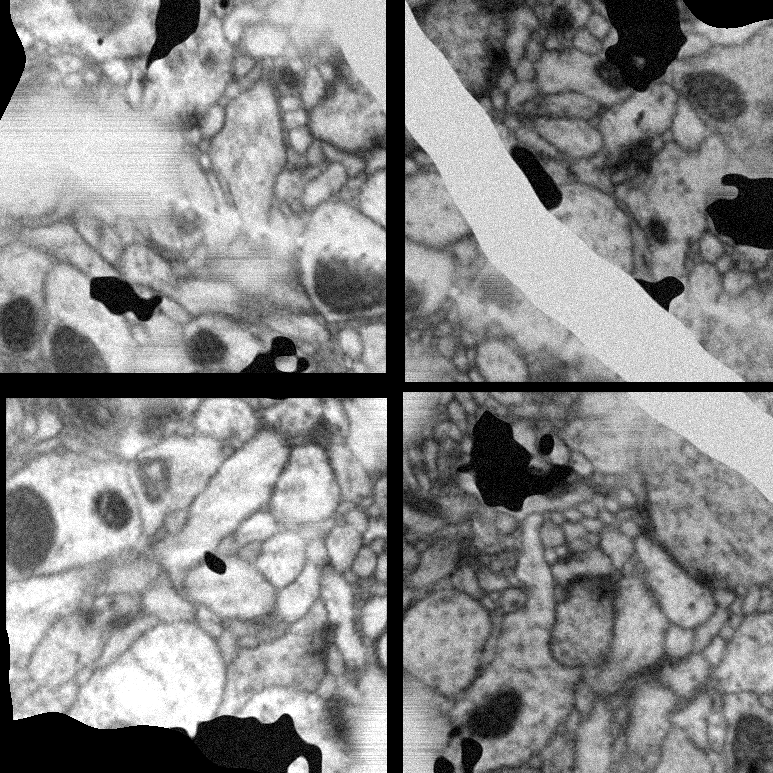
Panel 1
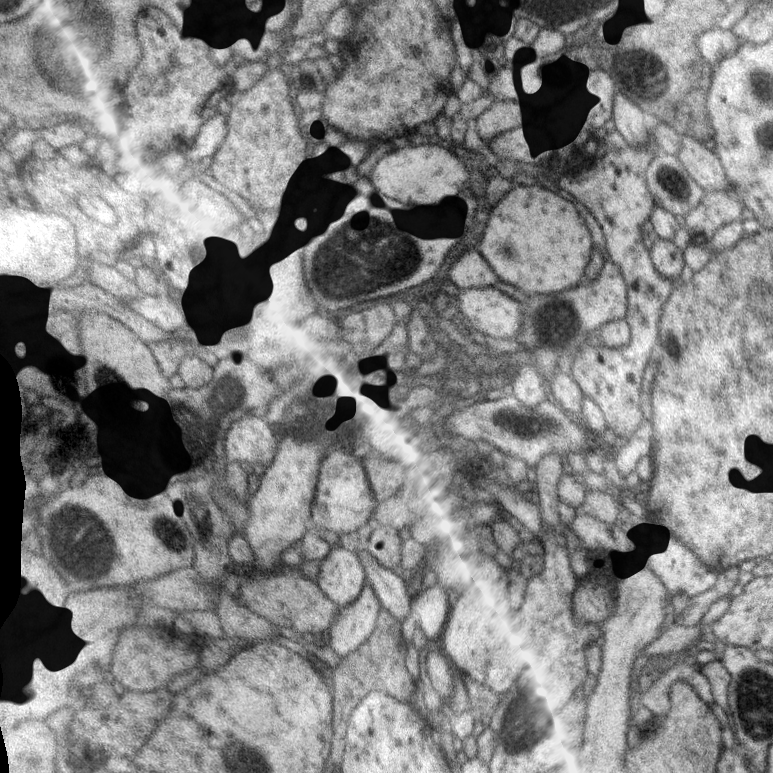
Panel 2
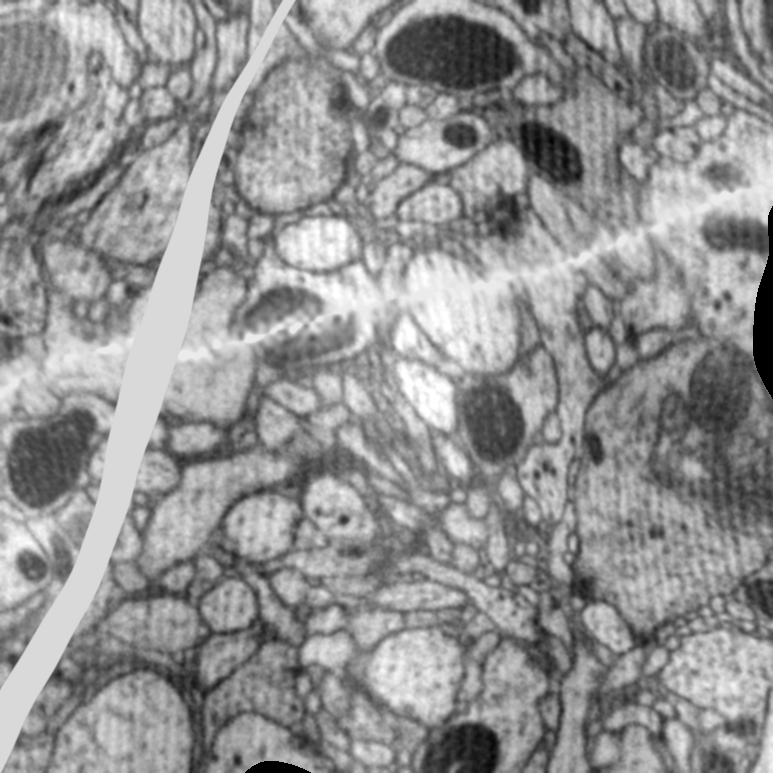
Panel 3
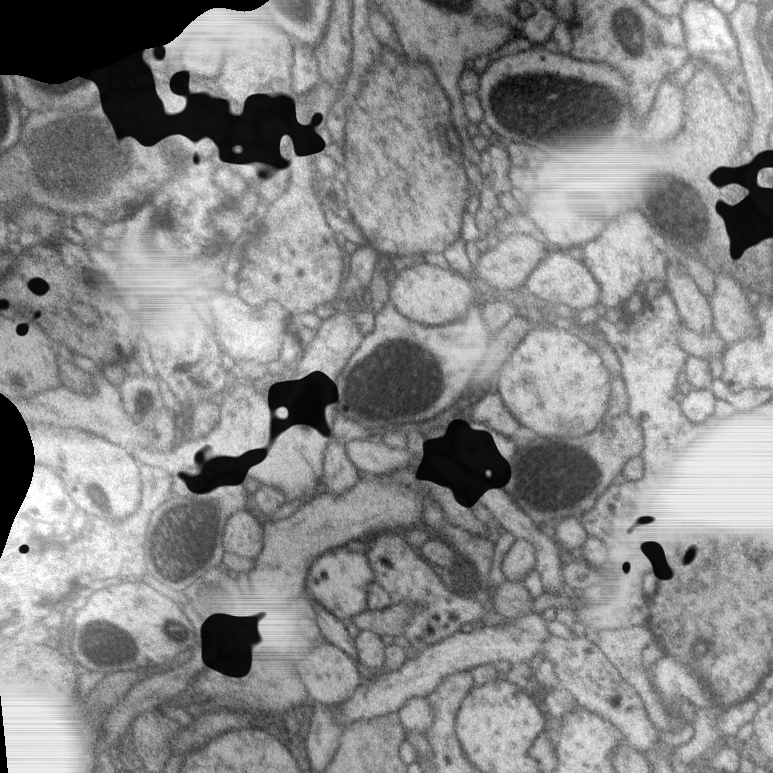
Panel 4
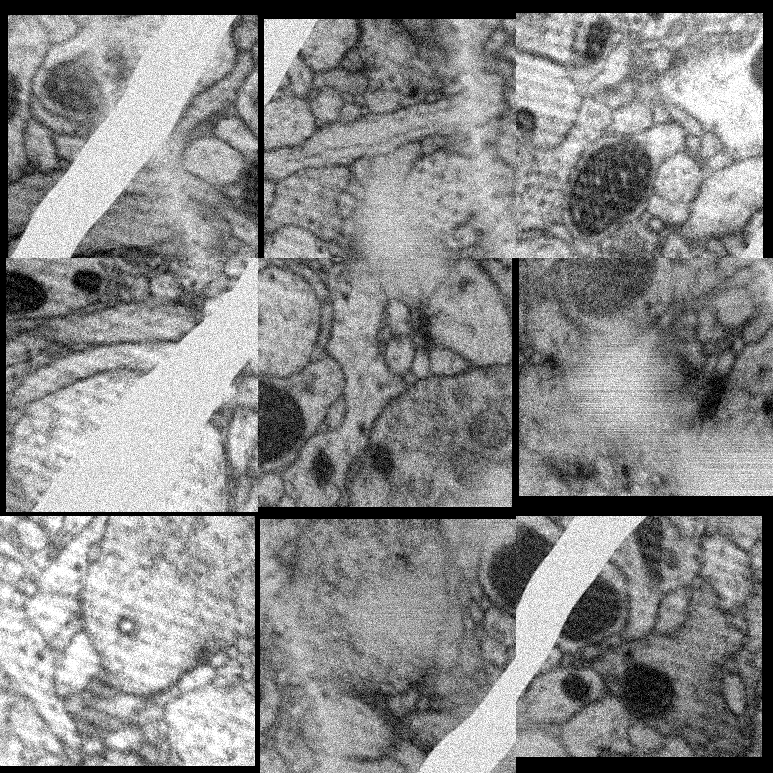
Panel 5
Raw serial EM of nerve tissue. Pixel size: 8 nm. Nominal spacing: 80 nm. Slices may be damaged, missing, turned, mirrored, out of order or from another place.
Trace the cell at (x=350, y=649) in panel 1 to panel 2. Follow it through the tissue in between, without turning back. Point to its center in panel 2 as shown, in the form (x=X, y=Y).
(x=392, y=593)

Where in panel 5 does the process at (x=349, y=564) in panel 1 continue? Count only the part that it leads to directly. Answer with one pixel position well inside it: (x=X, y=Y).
(x=328, y=107)

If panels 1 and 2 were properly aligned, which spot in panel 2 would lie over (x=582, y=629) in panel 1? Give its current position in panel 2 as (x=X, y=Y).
(x=596, y=598)

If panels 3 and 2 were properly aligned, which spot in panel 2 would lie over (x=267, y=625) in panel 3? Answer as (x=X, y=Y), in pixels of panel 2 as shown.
(x=374, y=594)

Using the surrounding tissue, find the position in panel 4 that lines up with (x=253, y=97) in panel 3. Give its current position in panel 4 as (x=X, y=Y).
(x=355, y=123)

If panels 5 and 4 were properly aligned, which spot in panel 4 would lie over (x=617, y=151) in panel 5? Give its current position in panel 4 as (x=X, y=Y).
(x=179, y=512)

